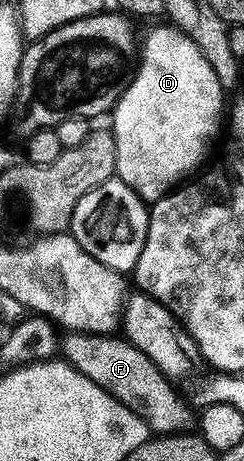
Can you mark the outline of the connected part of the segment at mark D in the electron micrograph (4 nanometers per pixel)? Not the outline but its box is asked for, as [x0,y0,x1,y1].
[109,25,225,201]

